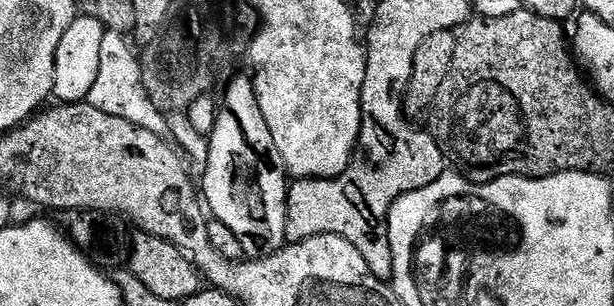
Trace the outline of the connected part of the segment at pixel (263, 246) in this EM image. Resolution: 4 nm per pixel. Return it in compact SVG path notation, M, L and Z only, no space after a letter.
M248 74L239 75L228 80L229 88L226 89L225 101L223 97L217 112L214 131L207 137L209 152L206 171L203 174L205 180L203 199L212 218L227 225L227 228L238 237L240 244L243 245L245 259L262 259L274 255L276 251L286 246L285 226L291 183L287 178L283 157L279 157L279 149L275 149L271 129L267 129L267 121L263 121L263 109L259 109L252 78Z

